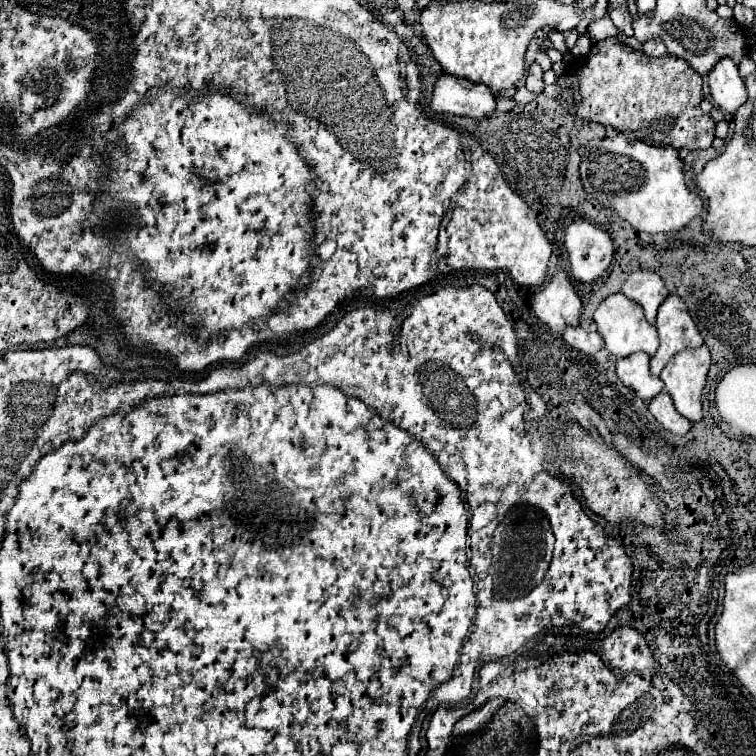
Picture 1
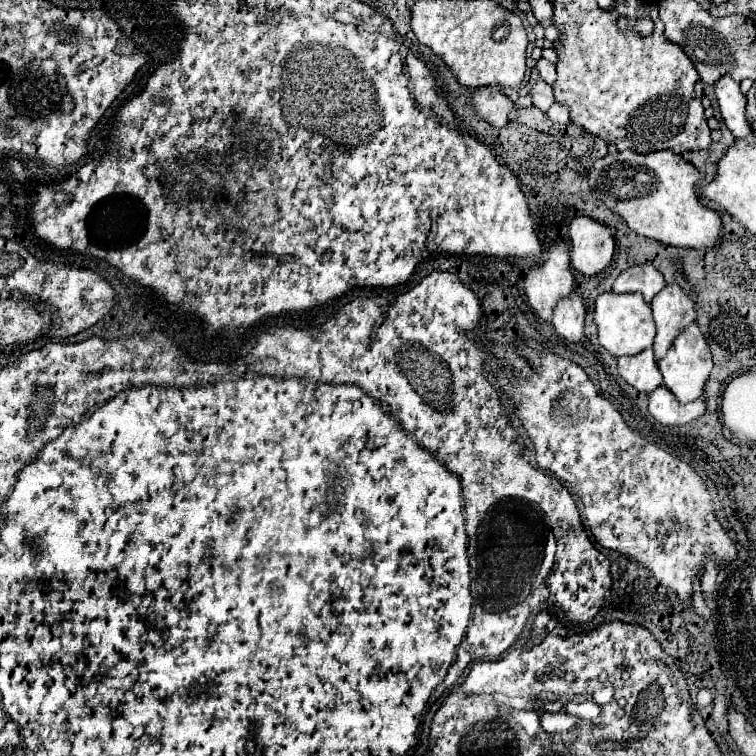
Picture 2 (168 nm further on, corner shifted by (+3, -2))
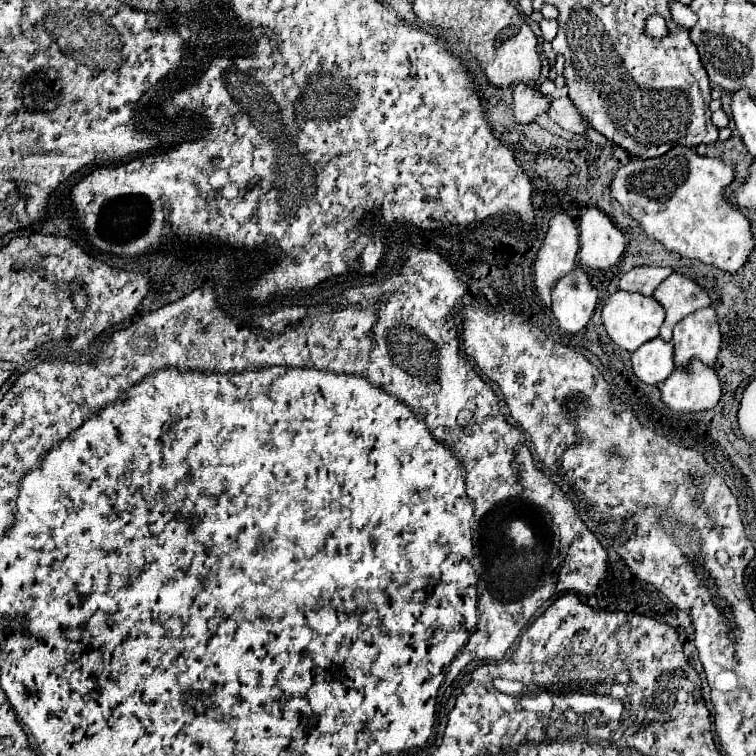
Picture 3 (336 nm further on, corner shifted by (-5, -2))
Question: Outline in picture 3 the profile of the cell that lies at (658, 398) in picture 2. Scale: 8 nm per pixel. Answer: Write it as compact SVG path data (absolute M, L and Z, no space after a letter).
M694 360L688 370L676 368L660 388L662 402L672 412L712 410L720 400L720 380L712 368Z

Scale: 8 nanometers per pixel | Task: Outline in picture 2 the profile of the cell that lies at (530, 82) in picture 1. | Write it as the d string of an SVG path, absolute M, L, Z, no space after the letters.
M538 80L536 86L530 90L532 102L536 108L540 108L542 112L548 112L548 108L554 104L554 92L552 86L548 86L544 80Z

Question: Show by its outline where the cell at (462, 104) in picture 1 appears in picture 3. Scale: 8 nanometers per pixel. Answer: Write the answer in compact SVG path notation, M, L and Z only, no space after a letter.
M524 84L514 88L514 100L512 100L512 110L514 110L514 118L520 124L528 124L532 122L540 112L548 110L548 100L546 96L542 96L540 92L526 88Z

